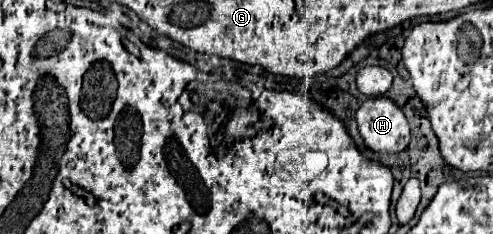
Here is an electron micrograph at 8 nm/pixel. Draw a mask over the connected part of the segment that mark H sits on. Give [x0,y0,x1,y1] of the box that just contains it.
[356,97,410,155]

